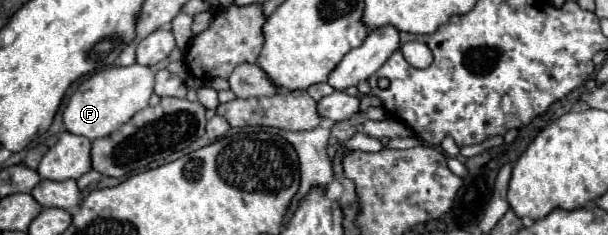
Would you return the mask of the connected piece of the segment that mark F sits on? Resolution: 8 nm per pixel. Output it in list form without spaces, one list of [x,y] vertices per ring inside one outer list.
[[[176,47],[171,54],[155,66],[130,65],[130,67],[110,67],[94,73],[86,81],[78,85],[78,89],[68,99],[68,105],[62,113],[64,127],[72,135],[82,135],[90,141],[106,137],[114,133],[118,127],[122,127],[128,119],[132,119],[138,111],[148,107],[148,99],[154,89],[154,75],[165,69],[171,61],[182,60],[183,53]]]

